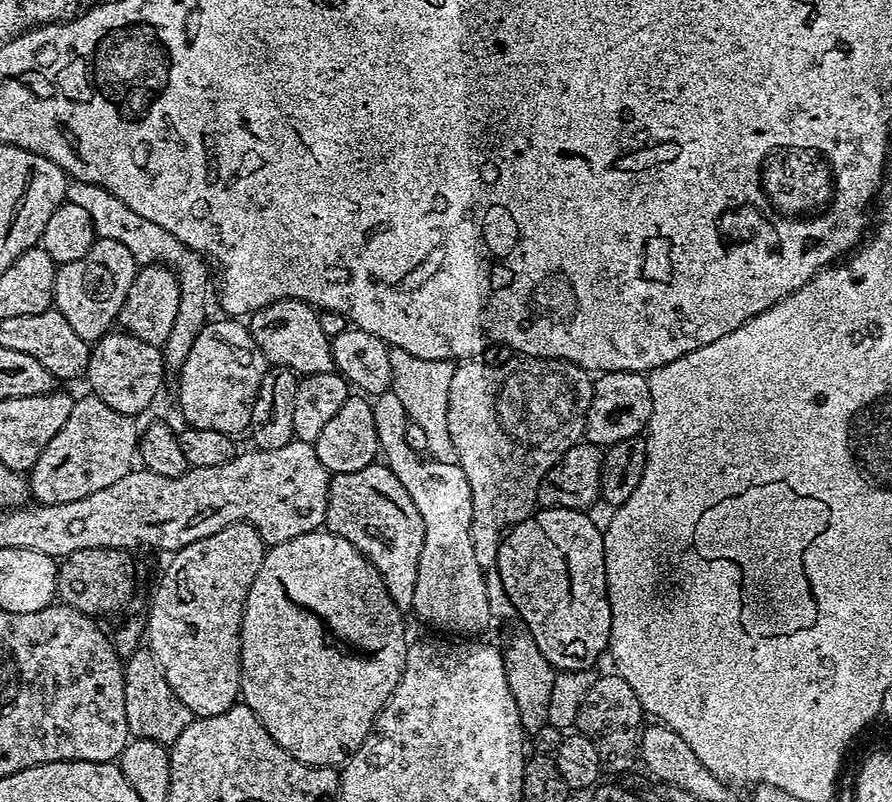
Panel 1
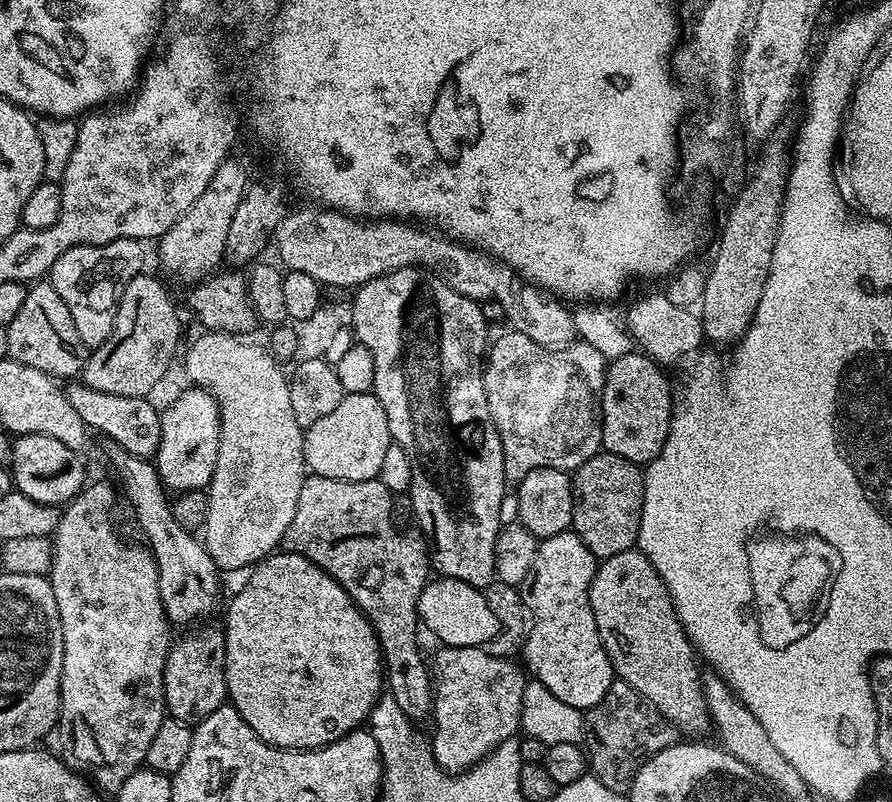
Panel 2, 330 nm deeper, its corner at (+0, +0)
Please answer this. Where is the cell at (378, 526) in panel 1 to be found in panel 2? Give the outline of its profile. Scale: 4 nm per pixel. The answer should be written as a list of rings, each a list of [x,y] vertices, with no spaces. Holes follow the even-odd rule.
[[[315,474],[305,475],[302,494],[298,494],[298,506],[290,526],[286,526],[283,547],[296,552],[317,564],[323,572],[330,574],[348,591],[361,612],[372,621],[380,641],[383,663],[386,665],[386,688],[394,698],[396,710],[413,722],[433,715],[432,680],[428,668],[420,661],[420,644],[416,641],[418,613],[416,607],[424,585],[430,579],[430,552],[419,535],[407,536],[396,529],[392,521],[394,494],[377,478],[375,480],[335,480]]]

